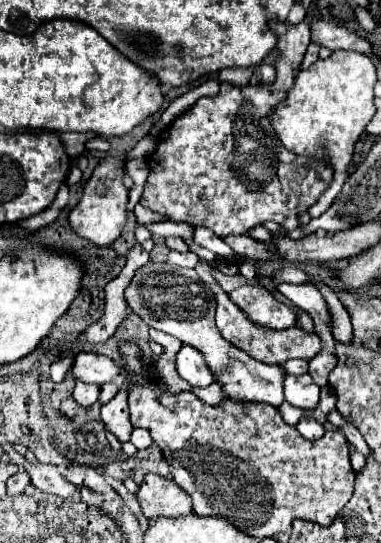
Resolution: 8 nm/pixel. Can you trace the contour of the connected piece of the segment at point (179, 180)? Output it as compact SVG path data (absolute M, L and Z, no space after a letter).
M270 21L268 25L278 37L276 51L280 53L280 57L274 63L276 69L274 83L270 85L260 83L246 87L220 83L218 95L200 97L194 107L190 107L174 123L170 123L156 139L158 141L156 149L146 161L150 175L144 185L140 205L144 205L154 213L164 215L168 221L176 221L176 223L182 221L192 227L202 225L212 229L220 239L226 239L228 235L248 235L250 229L254 229L256 225L268 219L284 225L286 229L296 229L300 225L298 215L308 211L306 197L310 197L310 205L312 205L328 189L334 169L326 161L306 159L302 155L294 155L286 151L278 135L274 135L270 121L266 119L266 115L274 109L274 105L278 105L294 85L294 77L310 43L310 29L304 21L298 27L290 27L288 23L278 23L278 21Z

